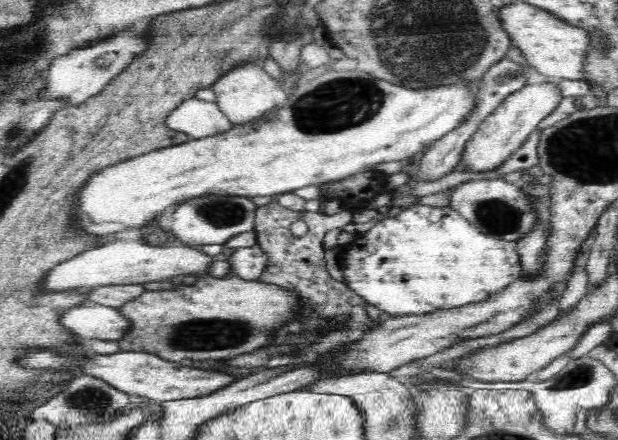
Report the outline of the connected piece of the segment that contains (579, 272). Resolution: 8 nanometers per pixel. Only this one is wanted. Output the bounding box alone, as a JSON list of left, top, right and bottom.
[558,227,597,315]

